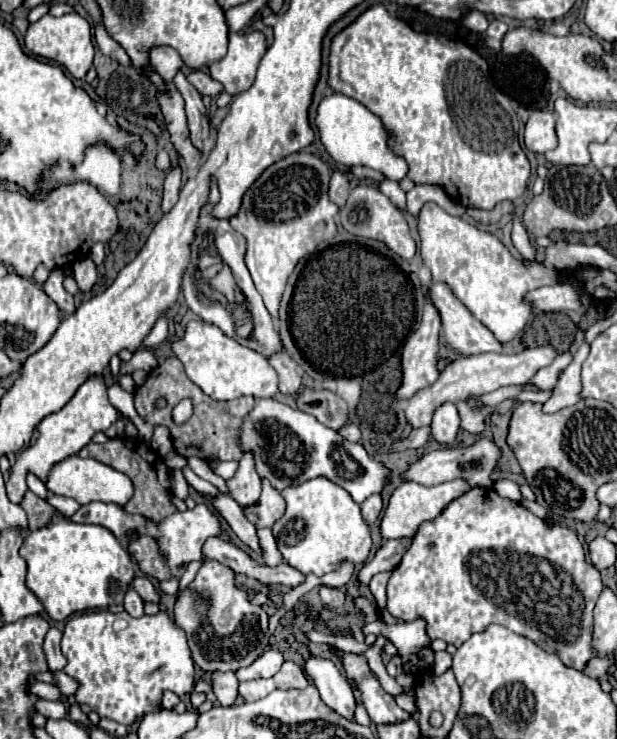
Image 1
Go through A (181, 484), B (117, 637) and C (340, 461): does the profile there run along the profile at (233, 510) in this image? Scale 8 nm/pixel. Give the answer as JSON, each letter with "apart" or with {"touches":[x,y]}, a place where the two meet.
{"A":"apart","B":"apart","C":"apart"}

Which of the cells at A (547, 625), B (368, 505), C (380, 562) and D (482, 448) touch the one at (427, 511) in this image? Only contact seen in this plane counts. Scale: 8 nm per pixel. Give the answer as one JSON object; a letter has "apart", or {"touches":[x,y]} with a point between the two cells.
{"A":{"touches":[440,513]},"B":{"touches":[381,512]},"C":{"touches":[397,538]},"D":{"touches":[439,483]}}

